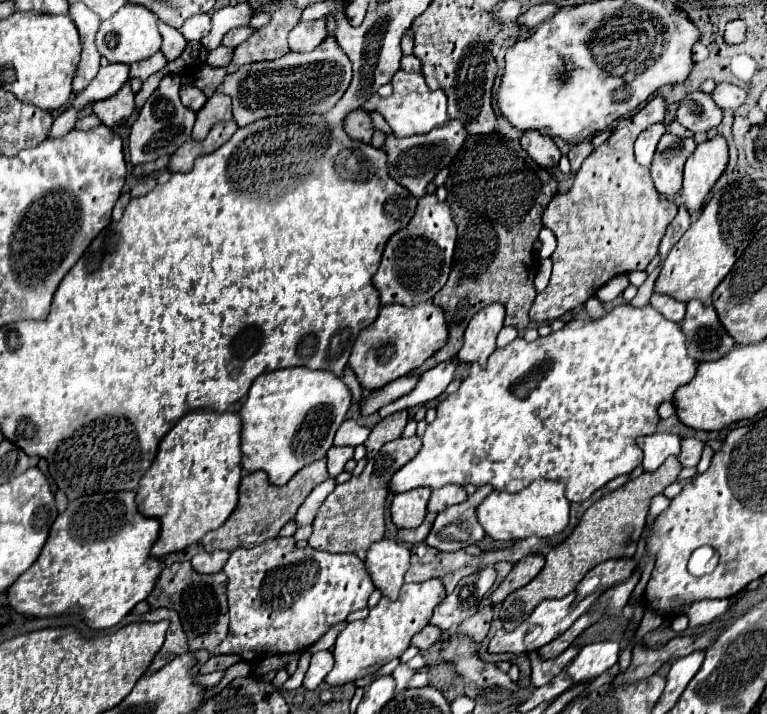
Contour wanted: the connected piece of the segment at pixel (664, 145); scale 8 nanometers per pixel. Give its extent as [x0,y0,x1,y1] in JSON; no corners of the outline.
[650,132,696,198]

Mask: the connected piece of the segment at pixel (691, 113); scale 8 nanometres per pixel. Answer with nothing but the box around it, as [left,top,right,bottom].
[676,92,722,134]

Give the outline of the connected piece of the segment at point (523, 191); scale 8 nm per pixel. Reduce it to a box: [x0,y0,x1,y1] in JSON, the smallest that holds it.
[432,134,558,362]

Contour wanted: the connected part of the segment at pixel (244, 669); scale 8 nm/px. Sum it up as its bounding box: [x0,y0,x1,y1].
[214,662,250,692]

